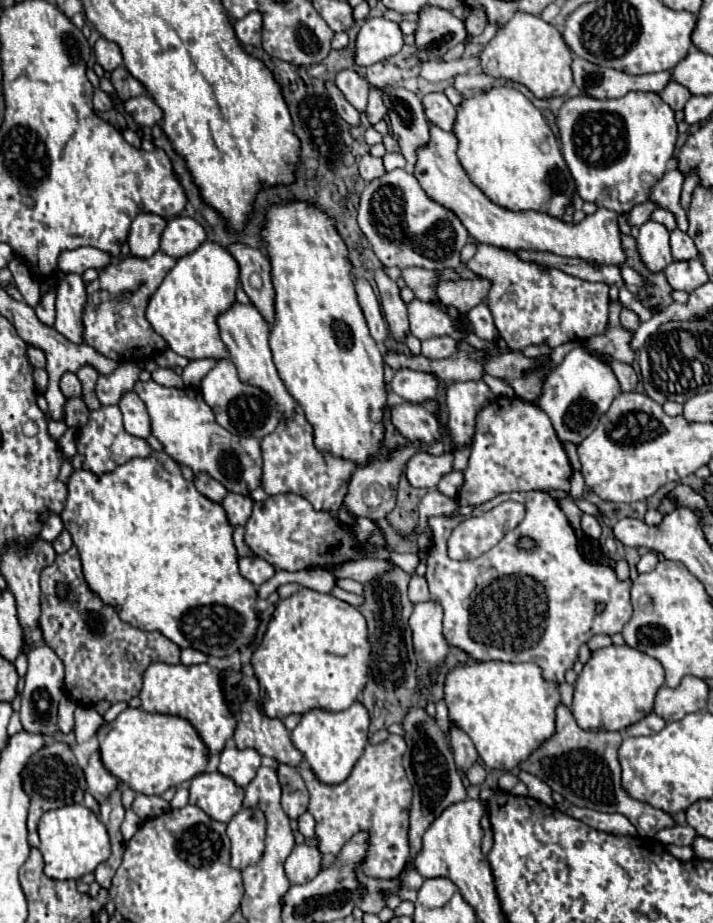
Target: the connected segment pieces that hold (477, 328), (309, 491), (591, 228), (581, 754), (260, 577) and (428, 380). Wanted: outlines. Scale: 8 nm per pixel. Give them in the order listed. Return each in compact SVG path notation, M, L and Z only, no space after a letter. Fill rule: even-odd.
M487 304L475 306L467 314L467 322L471 326L471 332L475 336L479 336L481 340L487 340L487 342L497 342L499 340L499 332L495 328L495 322L493 322L493 316L491 316Z
M297 410L293 420L281 422L273 434L267 434L261 440L261 452L263 452L261 488L269 496L283 494L283 492L301 494L303 498L311 502L315 510L335 512L343 506L343 500L347 496L347 486L349 486L351 474L355 472L357 464L317 450L313 440L315 440L313 426L307 422L301 410Z
M429 122L429 142L417 148L417 162L415 162L415 178L419 180L421 188L427 196L451 210L461 224L467 228L469 236L481 244L491 244L507 250L549 250L559 256L569 258L583 258L597 264L623 264L625 256L619 242L619 226L617 218L619 212L599 208L595 214L587 216L581 224L565 224L559 218L541 212L511 212L497 204L493 204L481 190L469 180L463 166L457 158L457 138L453 132L445 132L433 122Z
M563 704L557 708L557 732L555 736L545 742L539 750L535 750L527 762L521 764L521 770L527 770L529 774L541 778L547 782L553 792L559 792L565 796L569 804L585 806L599 812L619 812L629 818L629 822L637 828L641 836L649 836L643 828L639 828L639 816L651 814L657 820L655 830L673 826L673 818L661 810L653 810L653 806L645 806L643 802L637 802L621 790L621 768L617 762L617 748L621 744L619 732L607 732L607 730L581 730L571 714L569 708Z
M249 556L239 558L239 570L241 570L241 576L253 582L255 586L261 586L275 574L275 568L269 562L261 558L249 558Z
M399 368L391 380L391 390L403 400L413 402L413 404L421 404L425 400L429 402L435 398L437 376L415 372L409 368Z

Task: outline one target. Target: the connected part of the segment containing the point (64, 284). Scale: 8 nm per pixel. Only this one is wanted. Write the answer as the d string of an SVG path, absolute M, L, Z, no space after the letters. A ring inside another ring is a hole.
M67 274L57 282L57 320L55 330L69 342L81 344L81 312L87 302L85 282L79 274Z

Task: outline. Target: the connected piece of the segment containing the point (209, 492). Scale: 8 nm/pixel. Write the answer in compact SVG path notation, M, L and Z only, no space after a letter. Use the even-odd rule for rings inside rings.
M205 472L195 474L193 484L195 484L195 488L197 488L203 496L207 496L207 498L213 500L213 502L221 502L221 498L225 498L225 494L227 494L225 486L223 486L221 482L217 482L213 476L205 474Z

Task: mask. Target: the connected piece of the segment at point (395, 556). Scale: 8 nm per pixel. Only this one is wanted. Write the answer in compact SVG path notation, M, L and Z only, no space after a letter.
M393 552L391 554L391 560L401 568L401 570L405 570L407 574L415 574L415 570L417 570L417 566L419 566L419 556L417 554L399 554L399 552Z

